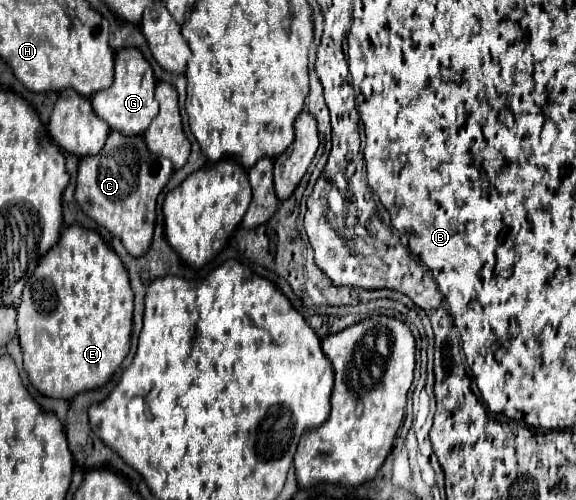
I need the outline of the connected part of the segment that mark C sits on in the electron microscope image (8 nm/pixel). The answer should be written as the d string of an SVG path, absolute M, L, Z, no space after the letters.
M112 131L100 155L80 159L76 201L86 215L116 235L130 255L140 257L152 243L156 199L166 187L172 171L172 161L160 155L152 155L146 149L142 137L128 137L120 131Z

